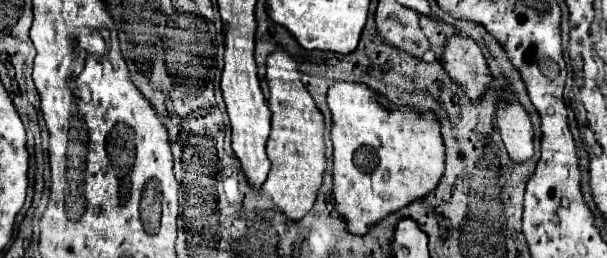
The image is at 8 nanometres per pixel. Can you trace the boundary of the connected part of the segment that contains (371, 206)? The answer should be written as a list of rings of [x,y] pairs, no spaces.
[[[334,82],[326,94],[326,102],[328,102],[328,108],[332,112],[332,130],[330,130],[330,140],[334,144],[334,168],[332,168],[332,180],[334,180],[334,186],[332,186],[332,194],[334,194],[334,202],[338,206],[338,214],[344,214],[344,222],[346,222],[346,230],[350,234],[356,234],[356,236],[362,236],[368,232],[370,226],[376,226],[378,222],[382,222],[388,214],[394,214],[398,212],[400,208],[416,202],[418,198],[426,198],[440,182],[442,174],[444,174],[444,144],[442,144],[442,138],[440,138],[440,124],[436,120],[436,116],[432,112],[416,112],[416,110],[410,110],[410,108],[400,108],[400,110],[394,110],[394,112],[388,112],[386,108],[382,108],[378,104],[378,94],[372,92],[368,86],[364,84],[354,84],[354,82]]]

